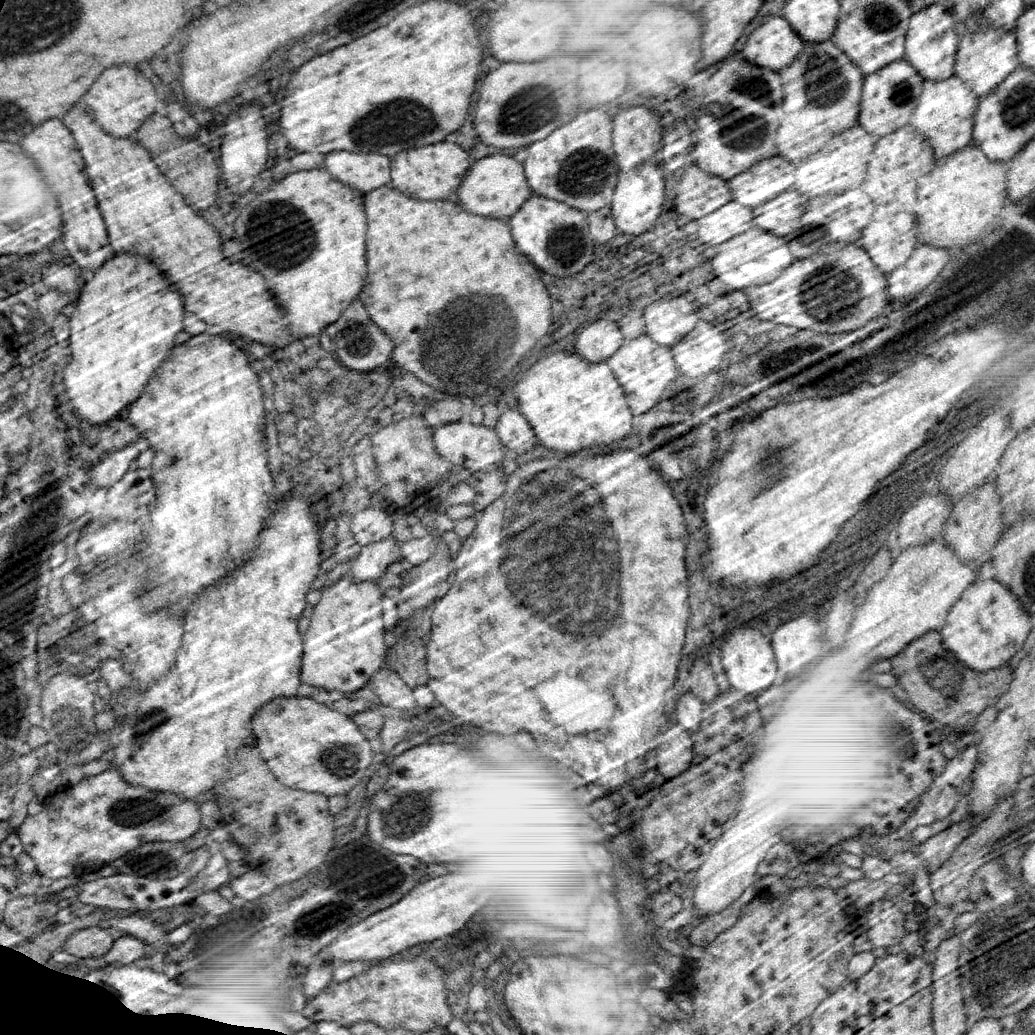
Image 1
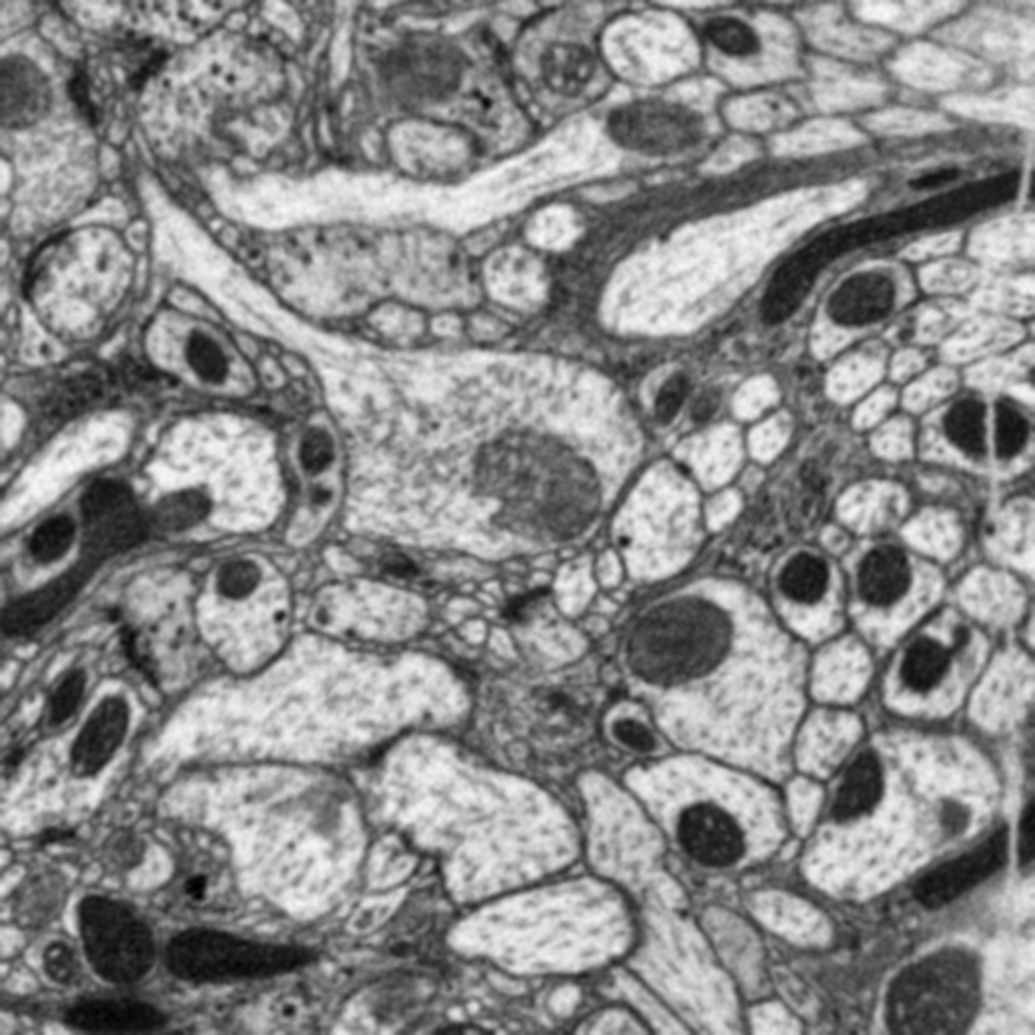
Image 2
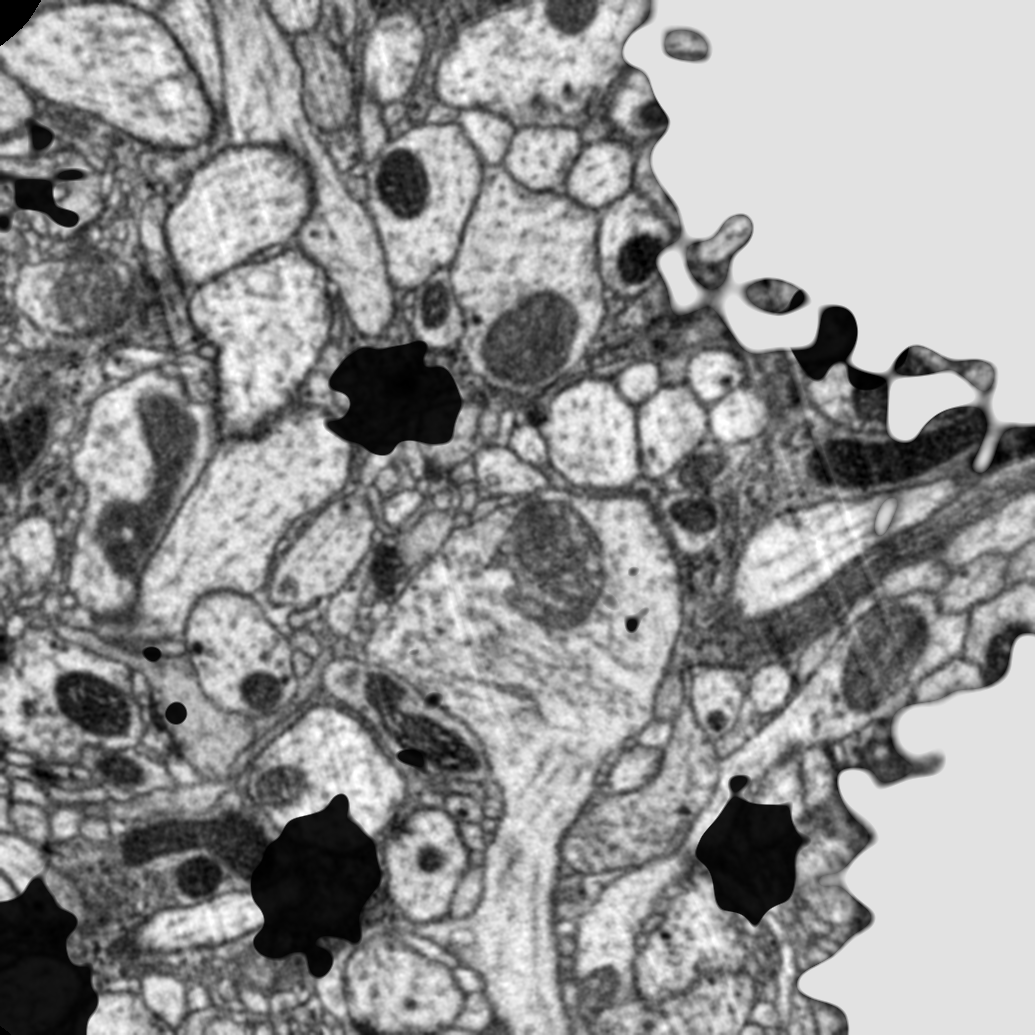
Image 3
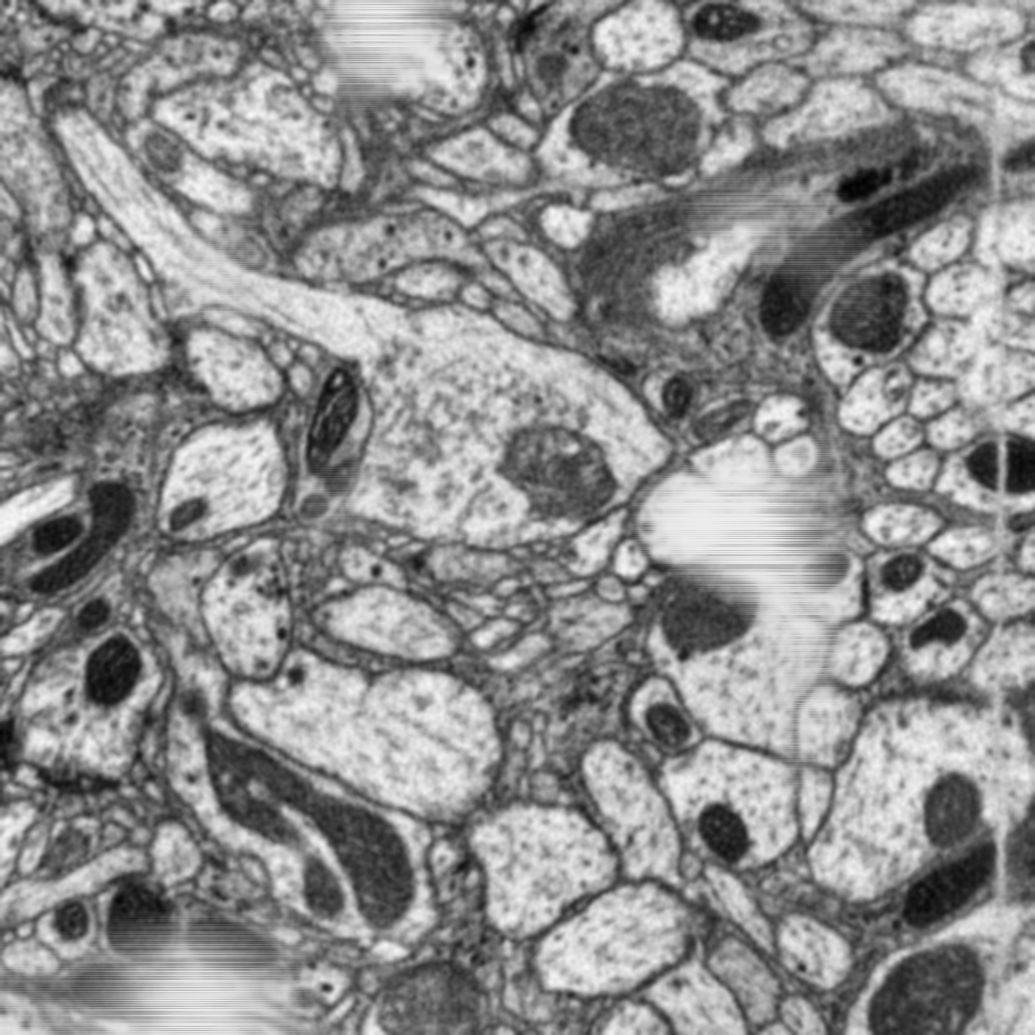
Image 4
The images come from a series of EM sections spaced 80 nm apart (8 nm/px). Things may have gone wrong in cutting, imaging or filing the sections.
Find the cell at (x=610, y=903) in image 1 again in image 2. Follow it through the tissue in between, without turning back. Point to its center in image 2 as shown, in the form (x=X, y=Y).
(x=188, y=302)

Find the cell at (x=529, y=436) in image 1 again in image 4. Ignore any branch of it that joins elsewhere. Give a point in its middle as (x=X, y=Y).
(x=630, y=562)

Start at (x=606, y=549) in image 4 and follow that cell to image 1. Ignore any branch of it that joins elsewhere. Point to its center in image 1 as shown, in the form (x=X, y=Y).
(x=478, y=448)

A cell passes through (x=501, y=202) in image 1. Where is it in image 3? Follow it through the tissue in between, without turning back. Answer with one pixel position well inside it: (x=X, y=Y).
(x=599, y=173)

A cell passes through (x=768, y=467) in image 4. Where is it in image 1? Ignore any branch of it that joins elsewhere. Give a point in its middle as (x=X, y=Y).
(x=644, y=367)

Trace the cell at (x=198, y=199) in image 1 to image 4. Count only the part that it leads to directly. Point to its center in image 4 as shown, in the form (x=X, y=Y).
(x=746, y=975)

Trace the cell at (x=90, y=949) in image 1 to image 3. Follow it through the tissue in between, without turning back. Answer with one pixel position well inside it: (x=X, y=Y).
(x=30, y=820)

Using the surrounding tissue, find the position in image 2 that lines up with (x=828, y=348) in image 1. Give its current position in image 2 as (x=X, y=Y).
(x=809, y=287)

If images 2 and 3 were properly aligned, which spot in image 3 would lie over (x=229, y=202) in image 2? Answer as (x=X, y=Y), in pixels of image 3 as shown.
(x=601, y=925)

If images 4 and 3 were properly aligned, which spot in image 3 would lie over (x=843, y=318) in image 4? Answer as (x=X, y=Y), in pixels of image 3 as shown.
(x=880, y=404)

